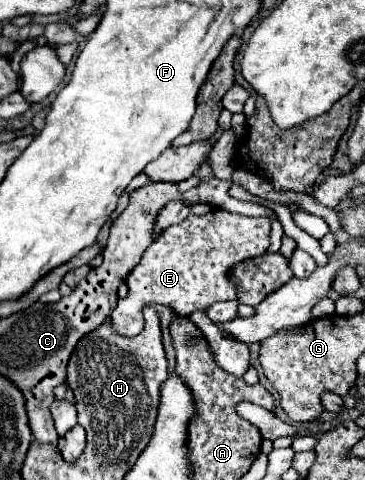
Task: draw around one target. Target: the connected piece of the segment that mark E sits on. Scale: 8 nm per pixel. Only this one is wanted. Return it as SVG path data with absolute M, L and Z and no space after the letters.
M214 208L204 216L188 216L184 222L170 226L144 252L140 264L128 274L128 296L118 300L110 322L118 334L136 336L142 330L140 310L146 304L162 304L178 316L190 316L194 310L206 310L220 300L236 300L236 286L228 278L234 264L256 258L268 250L268 218L250 218Z

